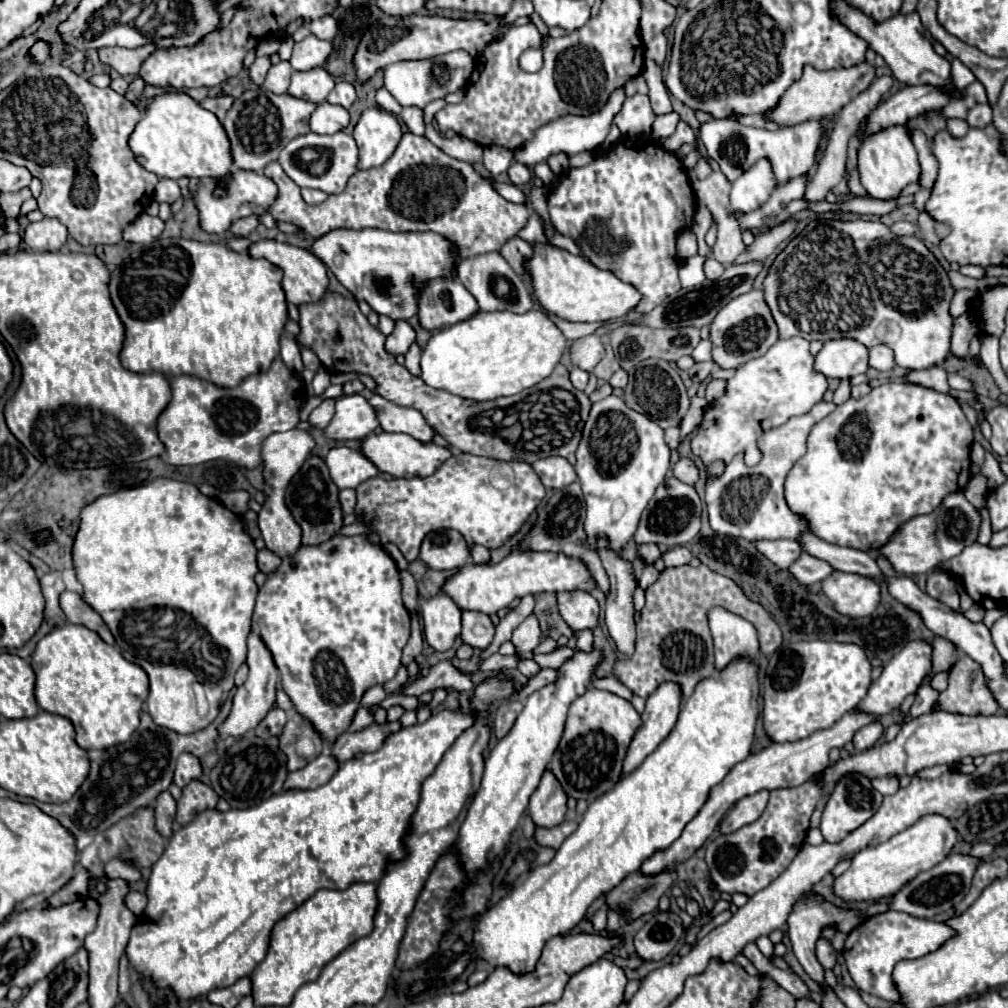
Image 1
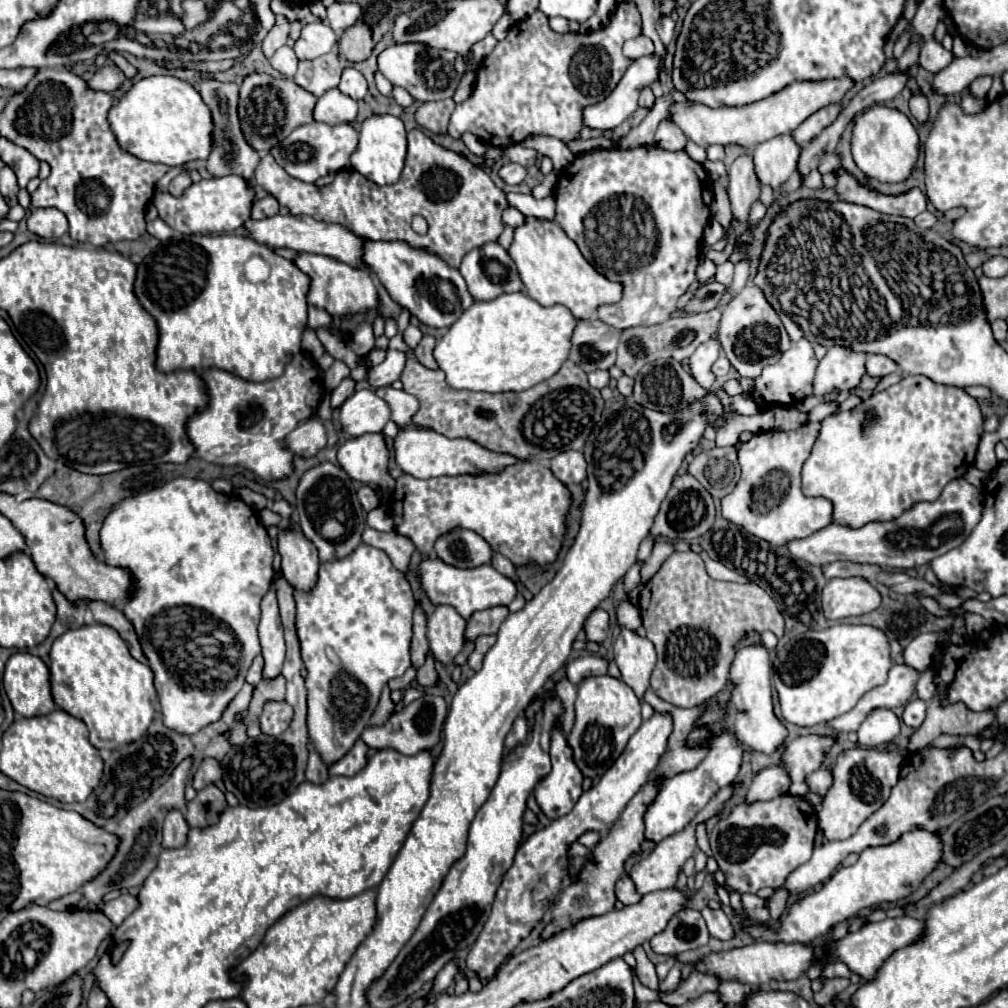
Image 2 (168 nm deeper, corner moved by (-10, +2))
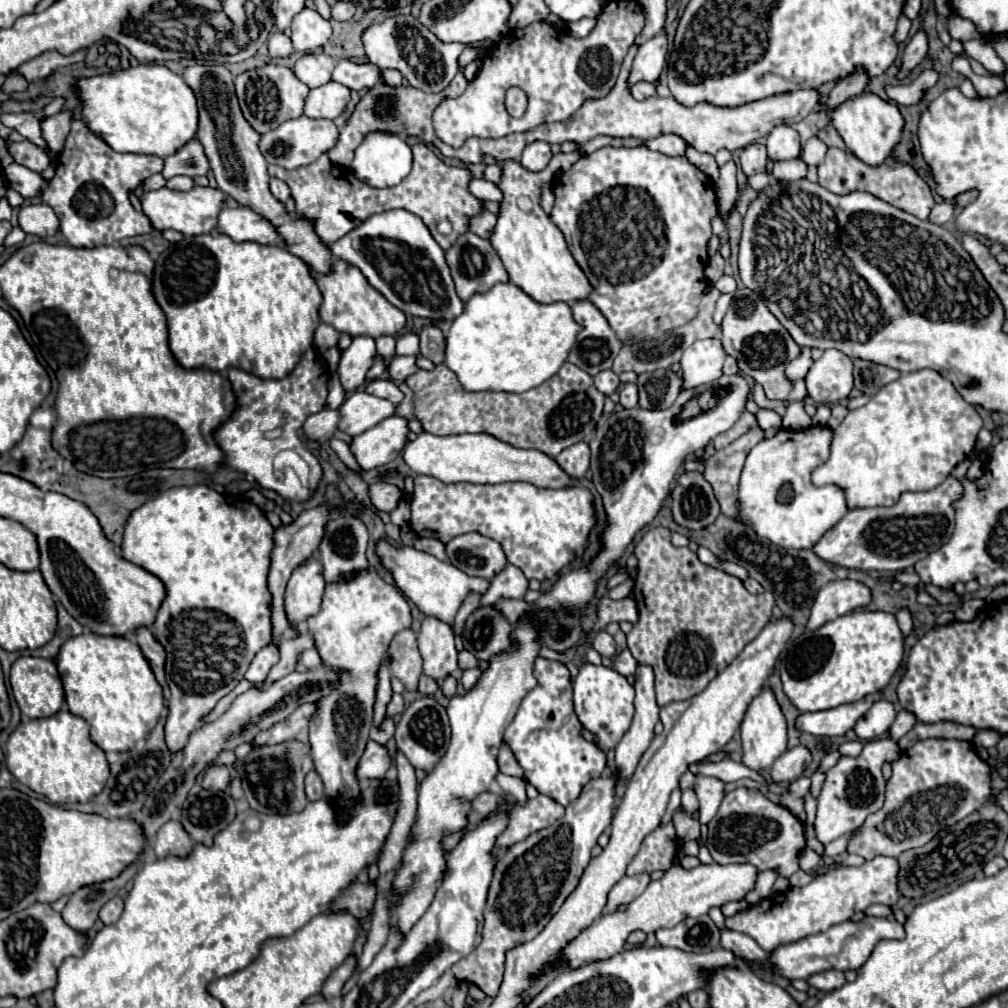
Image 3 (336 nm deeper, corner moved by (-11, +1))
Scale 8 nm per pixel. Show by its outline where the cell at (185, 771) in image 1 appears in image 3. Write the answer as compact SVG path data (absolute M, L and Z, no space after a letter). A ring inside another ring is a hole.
M213 764L213 766L207 768L201 784L203 784L205 790L217 792L217 790L225 790L225 788L229 786L229 782L231 782L229 768L227 768L227 766L215 766L215 764Z

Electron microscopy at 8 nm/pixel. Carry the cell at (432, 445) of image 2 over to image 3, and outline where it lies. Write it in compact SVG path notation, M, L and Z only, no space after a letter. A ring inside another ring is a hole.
M419 434L417 440L407 442L405 462L417 474L433 476L445 484L469 482L469 484L503 484L503 482L529 482L539 488L569 488L575 486L575 478L569 478L561 466L543 454L541 450L523 450L509 446L493 438L491 434L457 434L435 436Z

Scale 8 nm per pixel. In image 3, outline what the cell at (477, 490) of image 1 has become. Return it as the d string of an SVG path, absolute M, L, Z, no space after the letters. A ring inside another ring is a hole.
M417 476L415 478L415 494L411 500L411 528L421 538L437 538L441 542L449 542L455 536L467 532L479 532L487 538L497 540L509 564L523 570L523 574L531 580L555 580L557 574L569 566L577 556L587 550L589 534L597 522L593 494L583 486L553 490L553 488L537 488L527 482L509 482L509 484L443 484L433 476Z

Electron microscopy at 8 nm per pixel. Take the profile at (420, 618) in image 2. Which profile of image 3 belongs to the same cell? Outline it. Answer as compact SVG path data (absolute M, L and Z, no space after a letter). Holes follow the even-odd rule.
M401 630L393 636L389 644L389 660L387 666L395 678L401 680L405 690L415 692L421 676L421 654L417 650L417 636L415 632Z

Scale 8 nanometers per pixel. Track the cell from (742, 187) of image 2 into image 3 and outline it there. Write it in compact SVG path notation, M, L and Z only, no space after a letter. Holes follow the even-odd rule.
M753 142L749 146L745 146L739 154L739 164L741 170L745 172L745 176L751 176L759 170L765 170L767 166L767 150L763 142Z

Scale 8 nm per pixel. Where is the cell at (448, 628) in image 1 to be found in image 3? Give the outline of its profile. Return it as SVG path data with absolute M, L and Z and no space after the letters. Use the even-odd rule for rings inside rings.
M427 616L417 634L417 646L423 658L423 674L441 682L457 668L457 650L453 640L453 630Z

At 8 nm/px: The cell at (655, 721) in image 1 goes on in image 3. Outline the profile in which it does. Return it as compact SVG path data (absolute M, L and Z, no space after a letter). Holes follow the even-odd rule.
M595 778L581 790L579 798L567 806L561 822L529 834L529 838L513 844L497 856L483 914L483 940L471 954L451 968L455 980L471 982L487 996L497 994L505 970L505 952L533 940L547 926L553 914L557 914L565 898L581 880L597 838L603 834L607 824L611 824L613 810L615 780Z

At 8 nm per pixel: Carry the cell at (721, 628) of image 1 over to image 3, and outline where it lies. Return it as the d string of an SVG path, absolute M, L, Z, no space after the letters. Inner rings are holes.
M763 688L763 692L749 704L745 718L741 722L741 740L743 740L743 758L741 762L759 772L759 770L769 770L773 762L787 750L787 724L785 716L781 714L779 704L775 702L775 696L771 688Z

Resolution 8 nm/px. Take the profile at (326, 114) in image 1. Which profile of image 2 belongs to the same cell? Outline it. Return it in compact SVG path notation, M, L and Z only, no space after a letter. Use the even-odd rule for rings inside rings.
M330 89L318 99L314 119L326 125L340 125L340 123L352 123L356 119L356 113L358 105L354 99L342 95L338 89Z

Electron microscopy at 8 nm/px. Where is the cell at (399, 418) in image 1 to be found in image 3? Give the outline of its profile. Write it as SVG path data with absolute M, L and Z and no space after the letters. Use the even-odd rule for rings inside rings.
M371 380L365 390L373 396L379 396L379 398L387 398L391 400L393 404L399 404L403 400L403 392L397 388L395 382L391 380Z

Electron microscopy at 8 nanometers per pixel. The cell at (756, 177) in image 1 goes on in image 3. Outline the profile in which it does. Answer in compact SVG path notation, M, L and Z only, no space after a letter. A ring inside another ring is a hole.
M775 126L765 140L767 154L773 162L777 160L793 160L801 152L799 132L791 126Z

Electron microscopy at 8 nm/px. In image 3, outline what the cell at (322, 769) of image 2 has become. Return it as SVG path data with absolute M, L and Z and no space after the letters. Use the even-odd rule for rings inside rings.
M311 770L305 778L305 792L307 792L307 800L311 802L315 802L317 798L323 798L323 782L315 770Z

